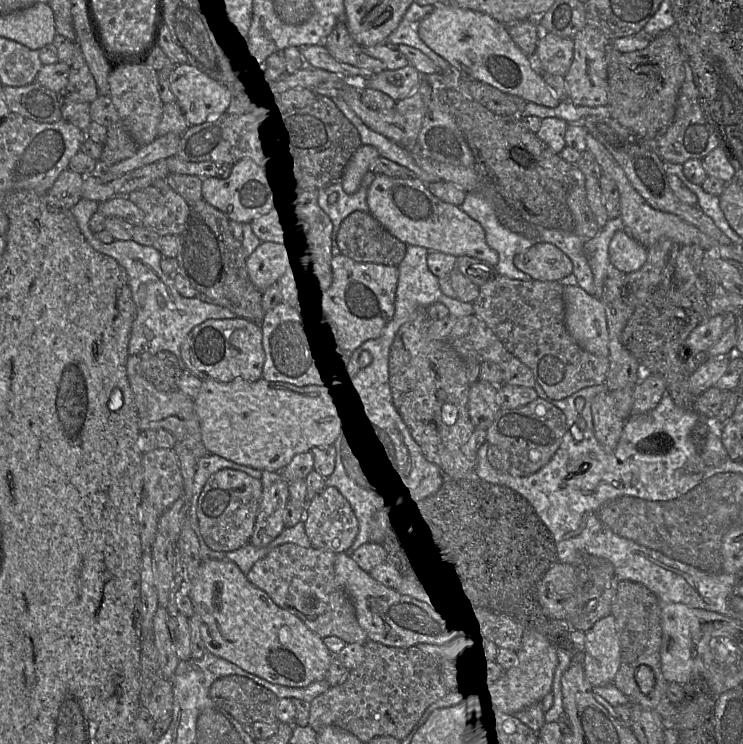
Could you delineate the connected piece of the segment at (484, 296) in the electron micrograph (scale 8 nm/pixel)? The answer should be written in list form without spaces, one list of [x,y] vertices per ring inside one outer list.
[[[498,274],[479,287],[479,295],[472,303],[474,315],[483,320],[506,348],[528,366],[544,392],[552,399],[564,399],[582,388],[605,383],[609,357],[598,356],[581,348],[565,325],[564,286],[557,281],[522,281]]]

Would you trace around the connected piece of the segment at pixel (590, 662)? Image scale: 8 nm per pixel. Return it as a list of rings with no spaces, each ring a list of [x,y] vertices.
[[[612,614],[585,632],[583,669],[592,686],[612,683],[620,666],[620,642]]]

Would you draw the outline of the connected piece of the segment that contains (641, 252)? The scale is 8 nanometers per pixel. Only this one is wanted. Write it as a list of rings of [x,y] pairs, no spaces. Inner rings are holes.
[[[621,230],[615,233],[610,242],[609,256],[615,268],[624,273],[631,273],[645,264],[647,248]]]

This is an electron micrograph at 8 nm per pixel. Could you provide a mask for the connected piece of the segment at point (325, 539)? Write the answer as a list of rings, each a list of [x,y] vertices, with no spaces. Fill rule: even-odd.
[[[326,486],[319,495],[308,502],[303,523],[313,548],[335,554],[346,552],[359,533],[359,523],[350,503],[336,488],[330,486]]]

